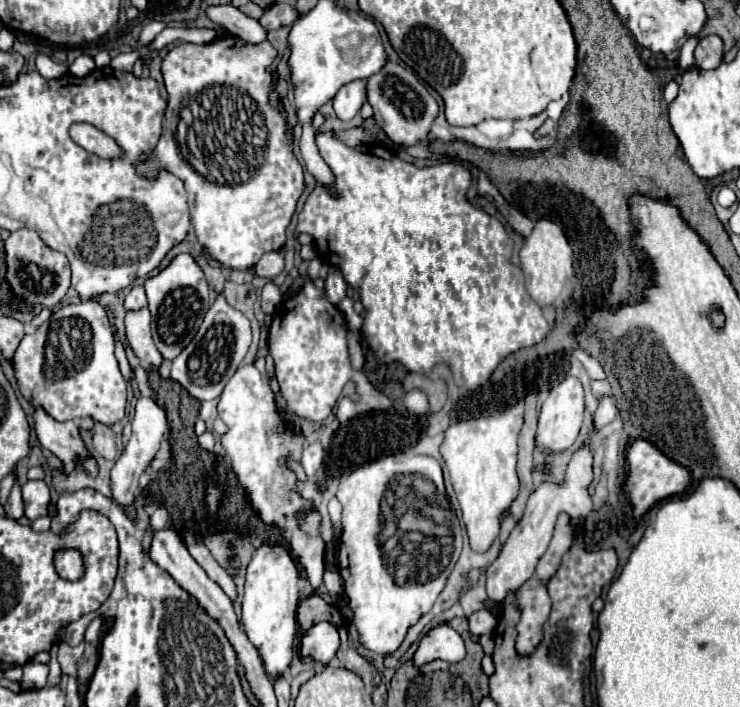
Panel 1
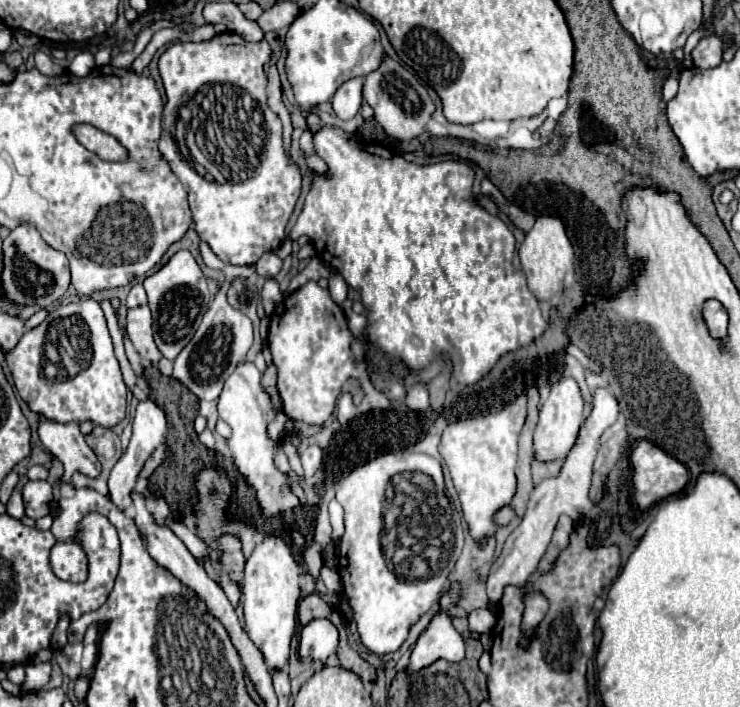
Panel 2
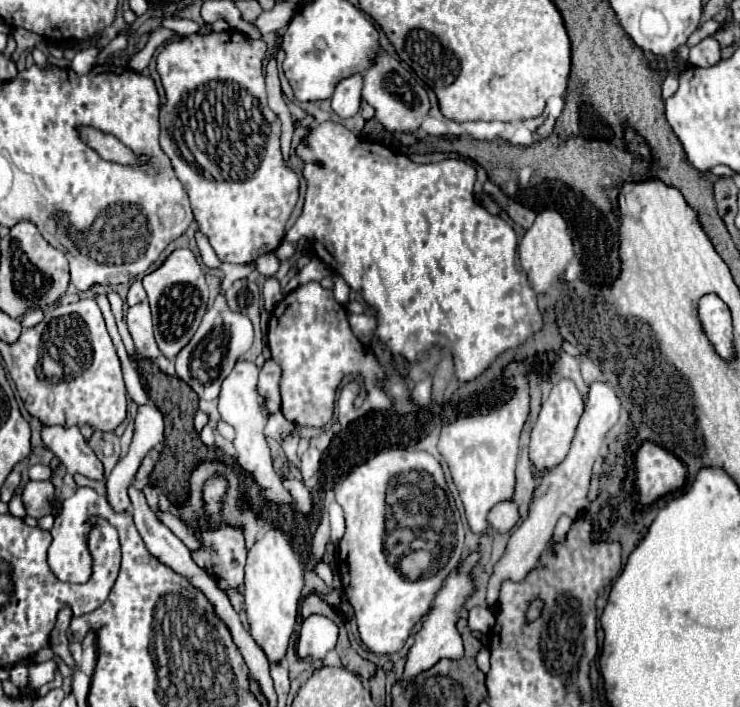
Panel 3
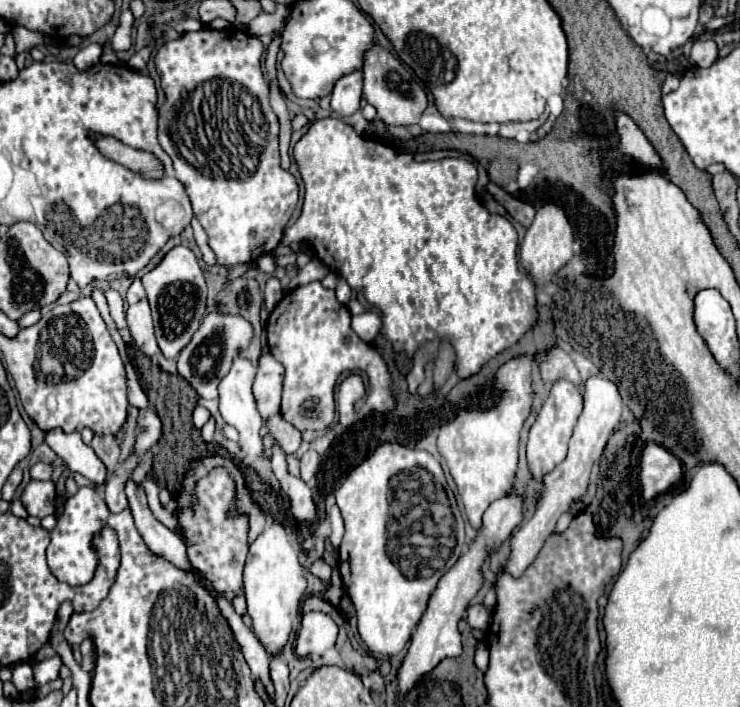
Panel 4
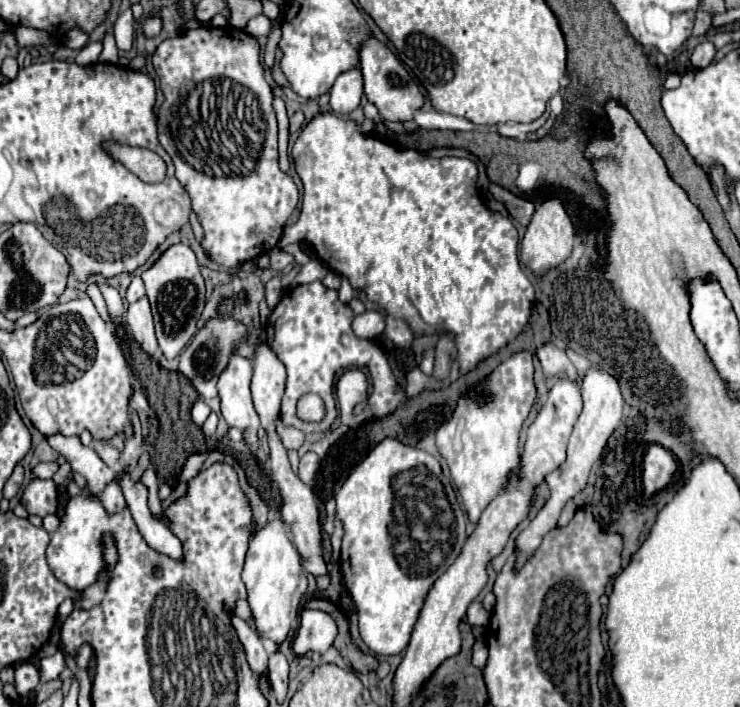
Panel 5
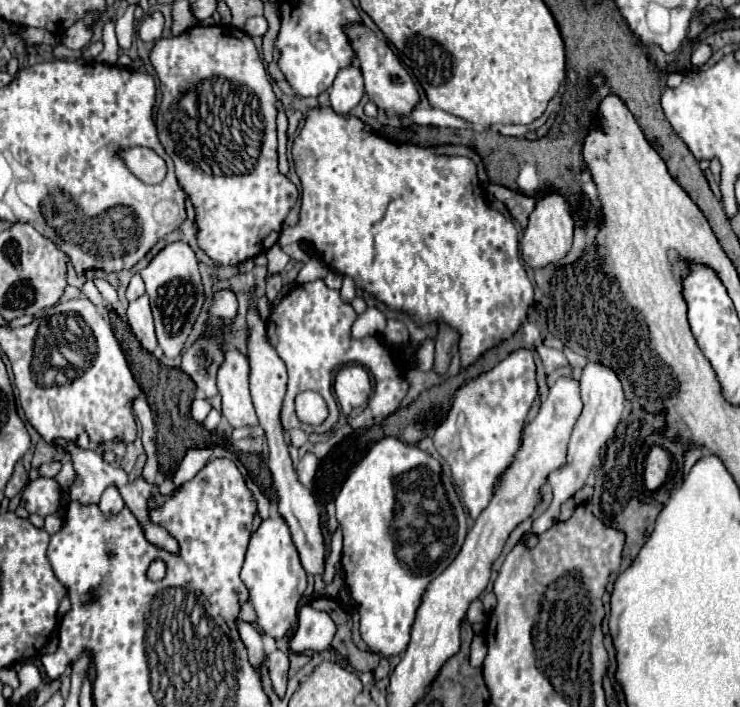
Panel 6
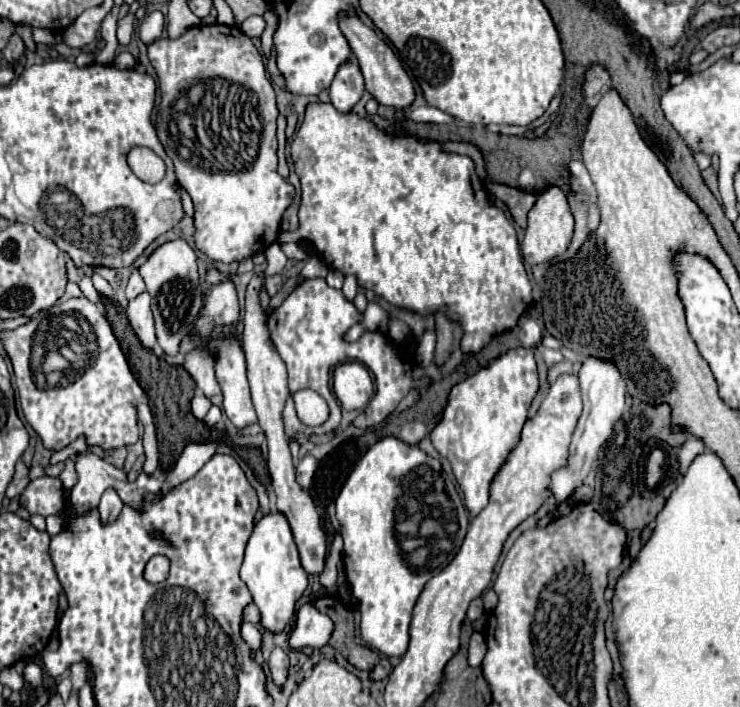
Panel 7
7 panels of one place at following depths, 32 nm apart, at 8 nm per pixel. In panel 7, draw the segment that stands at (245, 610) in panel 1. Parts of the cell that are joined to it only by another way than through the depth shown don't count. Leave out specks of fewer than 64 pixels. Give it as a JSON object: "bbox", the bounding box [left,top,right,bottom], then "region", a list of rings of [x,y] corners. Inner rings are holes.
{"bbox":[240,512,308,634],"region":[[[280,512],[268,514],[256,524],[246,546],[240,578],[244,580],[244,584],[252,594],[252,602],[260,610],[260,624],[268,632],[280,634],[294,620],[296,602],[308,586],[308,574],[300,564],[298,550],[290,532],[290,524],[284,514]]]}

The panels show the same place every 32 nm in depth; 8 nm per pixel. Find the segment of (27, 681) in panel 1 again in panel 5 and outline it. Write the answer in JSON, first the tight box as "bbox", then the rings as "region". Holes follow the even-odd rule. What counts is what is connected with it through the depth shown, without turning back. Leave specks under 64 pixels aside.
{"bbox":[38,652,64,682],"region":[[[58,652],[58,656],[50,656],[50,658],[42,658],[38,664],[38,678],[40,682],[50,682],[56,680],[60,676],[64,668],[64,656]]]}

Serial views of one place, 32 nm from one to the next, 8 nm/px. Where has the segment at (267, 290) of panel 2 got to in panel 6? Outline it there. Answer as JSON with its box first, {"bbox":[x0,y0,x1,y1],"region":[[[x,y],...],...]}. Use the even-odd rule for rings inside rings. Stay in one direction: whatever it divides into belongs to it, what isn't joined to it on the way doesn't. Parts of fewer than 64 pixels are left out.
{"bbox":[266,276,282,304],"region":[[[280,276],[268,278],[268,282],[266,282],[266,296],[268,296],[268,302],[270,302],[270,304],[274,302],[274,298],[278,296],[280,290],[282,290],[282,278],[280,278]]]}

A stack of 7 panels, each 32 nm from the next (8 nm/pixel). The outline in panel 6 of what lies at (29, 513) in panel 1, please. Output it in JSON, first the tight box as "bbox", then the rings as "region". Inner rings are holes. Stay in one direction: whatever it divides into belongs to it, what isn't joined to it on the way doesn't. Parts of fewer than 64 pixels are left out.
{"bbox":[20,478,60,516],"region":[[[36,478],[32,480],[24,492],[20,502],[30,514],[48,516],[56,514],[60,508],[60,486],[54,478]]]}

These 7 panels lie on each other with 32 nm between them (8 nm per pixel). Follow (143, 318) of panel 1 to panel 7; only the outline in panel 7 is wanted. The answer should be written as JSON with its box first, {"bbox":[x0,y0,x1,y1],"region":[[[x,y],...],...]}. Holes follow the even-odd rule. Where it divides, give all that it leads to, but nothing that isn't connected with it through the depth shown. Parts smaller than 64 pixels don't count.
{"bbox":[126,292,156,350],"region":[[[142,292],[138,298],[134,298],[126,308],[126,316],[128,316],[128,322],[134,328],[138,340],[142,342],[142,346],[148,350],[156,350],[154,318],[152,318],[152,310],[150,310],[150,294]]]}

